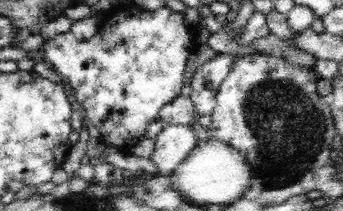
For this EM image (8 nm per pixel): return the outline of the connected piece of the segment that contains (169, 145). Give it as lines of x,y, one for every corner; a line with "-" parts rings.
164,125
156,135
150,159
157,165
159,176
168,176
192,153
199,139
192,125

